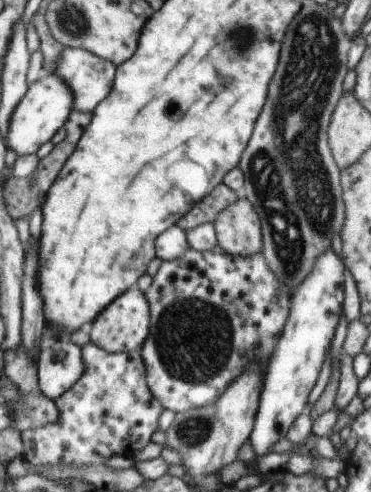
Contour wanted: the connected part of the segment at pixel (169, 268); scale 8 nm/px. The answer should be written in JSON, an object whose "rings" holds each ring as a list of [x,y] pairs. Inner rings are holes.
{"rings":[[[217,245],[207,251],[189,248],[179,258],[163,261],[145,292],[147,302],[153,302],[153,334],[139,350],[145,354],[145,366],[149,366],[153,394],[165,402],[167,410],[179,414],[188,408],[215,405],[253,362],[259,364],[264,375],[289,316],[291,292],[262,253],[233,256]]]}

